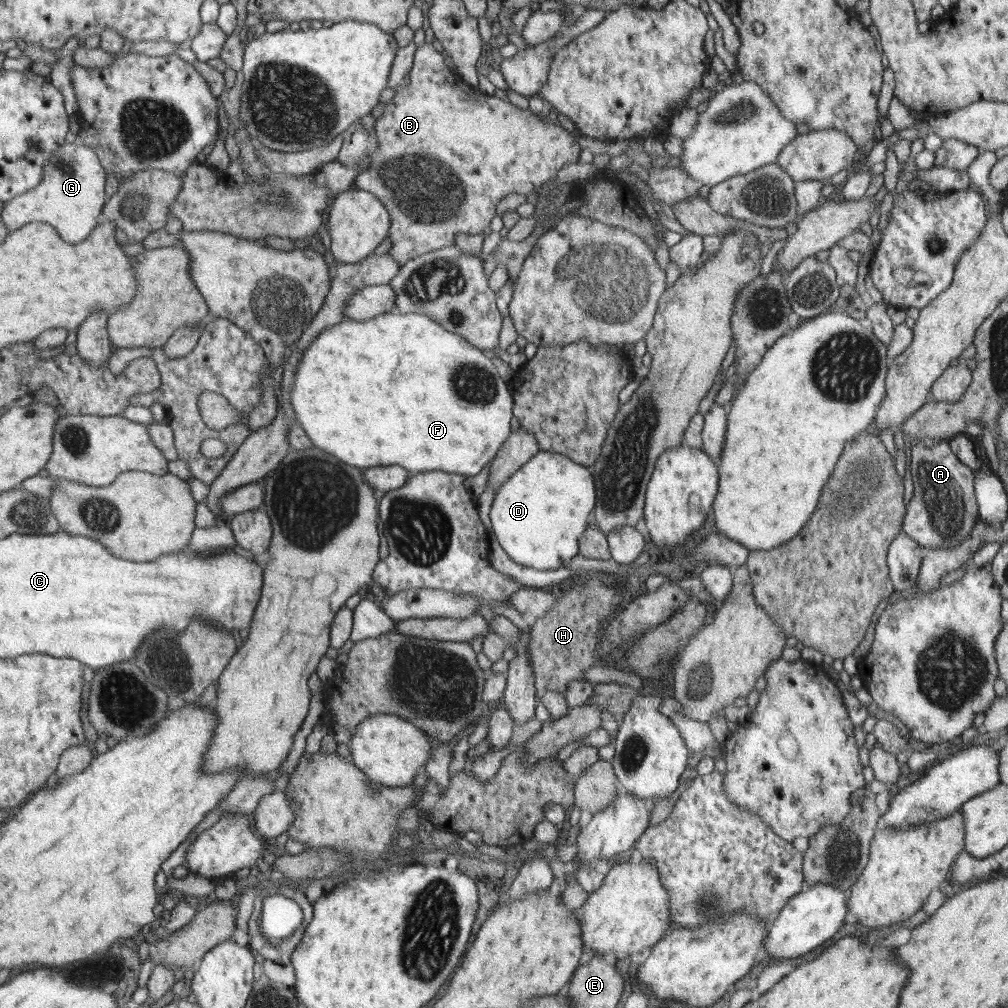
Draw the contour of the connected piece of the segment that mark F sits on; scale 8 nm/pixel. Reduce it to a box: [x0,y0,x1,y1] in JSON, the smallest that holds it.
[291,311,512,476]

